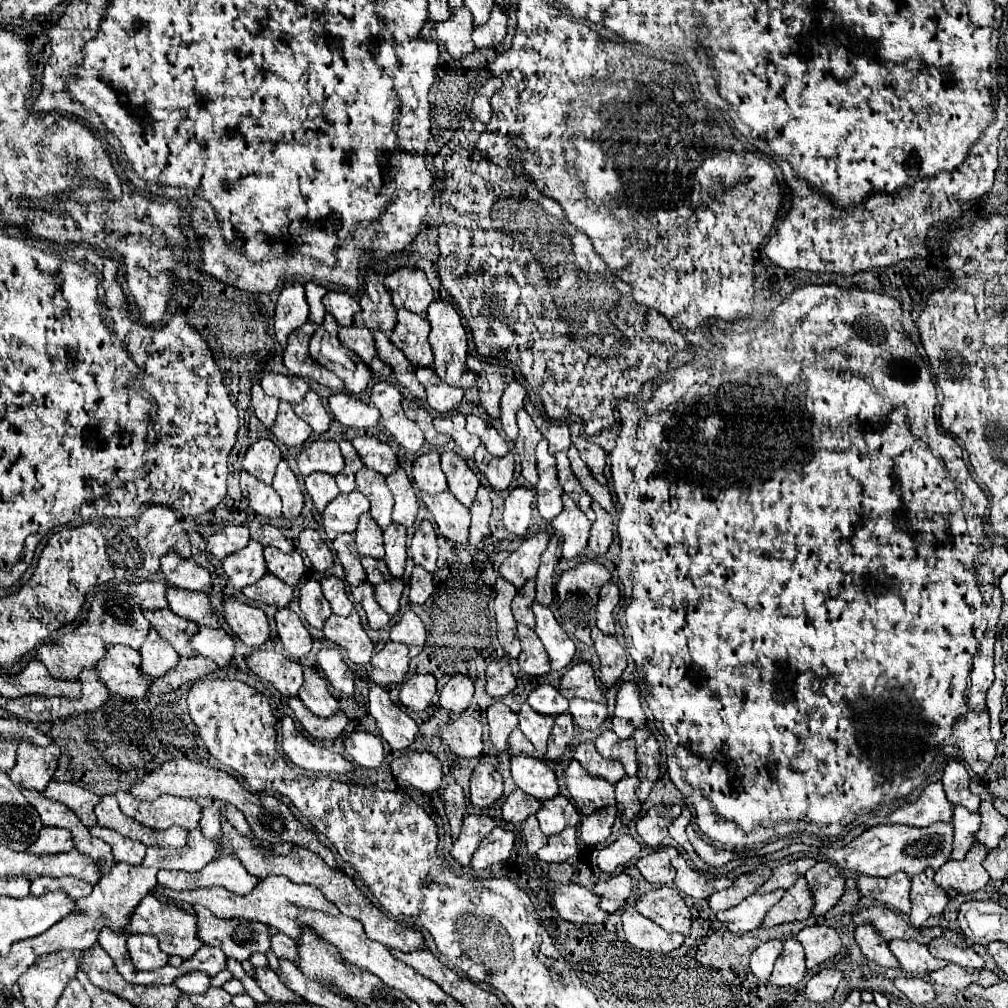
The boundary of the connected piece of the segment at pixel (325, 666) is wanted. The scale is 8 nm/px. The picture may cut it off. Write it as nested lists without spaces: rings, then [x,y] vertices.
[[[323,649],[317,655],[319,667],[325,671],[327,681],[341,693],[353,695],[355,683],[353,683],[353,671],[345,665],[341,653],[337,649]]]

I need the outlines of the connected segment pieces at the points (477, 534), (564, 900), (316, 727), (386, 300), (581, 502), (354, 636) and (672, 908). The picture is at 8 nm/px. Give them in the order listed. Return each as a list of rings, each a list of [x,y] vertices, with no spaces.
[[[481,485],[471,505],[471,529],[469,529],[471,545],[477,545],[489,533],[489,517],[491,517],[491,499],[487,487]]]
[[[561,885],[555,889],[555,907],[565,921],[603,923],[609,913],[599,907],[599,897],[581,885]]]
[[[289,699],[289,707],[293,709],[295,717],[299,719],[299,723],[303,725],[303,729],[317,741],[325,741],[325,739],[337,739],[343,735],[349,719],[345,713],[335,713],[329,719],[321,719],[313,713],[309,713],[309,709],[305,709],[305,705],[301,705],[301,699]]]
[[[373,271],[367,277],[367,289],[361,297],[361,311],[355,315],[355,325],[371,331],[393,331],[395,307],[391,303],[391,293]]]
[[[565,451],[555,453],[555,459],[557,459],[557,473],[559,473],[559,483],[561,483],[561,487],[563,487],[565,493],[581,507],[581,511],[583,511],[591,521],[595,521],[595,513],[593,513],[593,509],[591,509],[591,497],[589,497],[589,493],[581,487],[581,483],[577,481],[577,477],[573,475],[571,465],[569,465],[569,459],[567,459],[567,453],[565,453]]]
[[[353,611],[347,617],[341,615],[331,615],[325,621],[323,633],[329,641],[337,643],[339,647],[343,647],[347,651],[347,657],[353,663],[365,665],[371,661],[373,657],[373,643],[367,637],[363,625],[361,625],[361,617],[357,611]]]
[[[659,887],[641,895],[635,909],[669,933],[691,933],[691,911],[673,887]]]

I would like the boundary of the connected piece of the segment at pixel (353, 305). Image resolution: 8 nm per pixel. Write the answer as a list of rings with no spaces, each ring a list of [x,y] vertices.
[[[329,291],[323,297],[323,305],[339,325],[353,325],[353,315],[359,311],[359,299],[345,291]]]

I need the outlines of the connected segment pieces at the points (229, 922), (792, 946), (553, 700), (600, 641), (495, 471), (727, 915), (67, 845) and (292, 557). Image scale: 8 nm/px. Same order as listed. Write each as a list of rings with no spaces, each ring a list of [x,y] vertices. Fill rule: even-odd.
[[[195,905],[197,937],[205,945],[219,947],[227,957],[237,961],[247,959],[251,953],[265,953],[269,949],[267,925],[241,919],[219,919],[209,909]]]
[[[787,939],[769,981],[777,987],[793,987],[805,977],[805,973],[805,951],[801,943],[797,939]]]
[[[541,685],[537,689],[533,689],[527,697],[527,703],[543,715],[561,715],[567,711],[567,699],[561,697],[559,689],[555,689],[553,685]]]
[[[593,627],[591,631],[597,655],[601,659],[601,681],[603,685],[611,687],[617,683],[617,679],[621,677],[621,673],[627,667],[627,653],[625,649],[619,645],[615,635],[605,635],[601,633],[597,627]]]
[[[481,445],[475,451],[475,465],[481,473],[485,473],[487,481],[495,487],[495,489],[507,489],[511,479],[513,479],[513,471],[515,471],[515,457],[513,453],[507,453],[505,457],[493,457],[485,445]]]
[[[785,889],[771,891],[765,895],[753,895],[741,901],[741,905],[717,913],[717,919],[727,925],[733,933],[745,933],[761,927],[767,911],[785,895]]]
[[[43,827],[37,841],[27,851],[31,855],[49,855],[49,853],[65,853],[71,849],[73,849],[73,837],[67,829]]]
[[[265,547],[265,561],[267,561],[267,569],[289,585],[297,585],[305,575],[303,557],[297,551],[281,553],[279,549]]]

